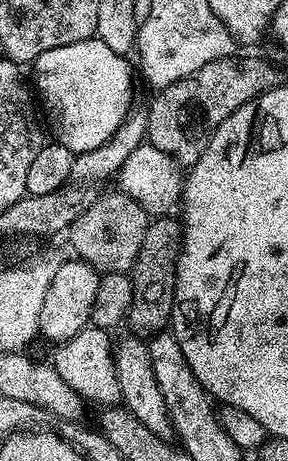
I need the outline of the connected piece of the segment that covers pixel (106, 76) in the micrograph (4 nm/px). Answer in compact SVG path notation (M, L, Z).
M98 37L87 38L78 44L66 44L62 48L50 48L50 52L42 52L30 70L36 73L34 90L42 103L42 110L48 113L48 122L52 125L55 141L60 142L74 155L90 152L90 148L99 148L106 144L114 132L126 120L129 110L133 109L132 102L132 66L125 55L106 48Z

